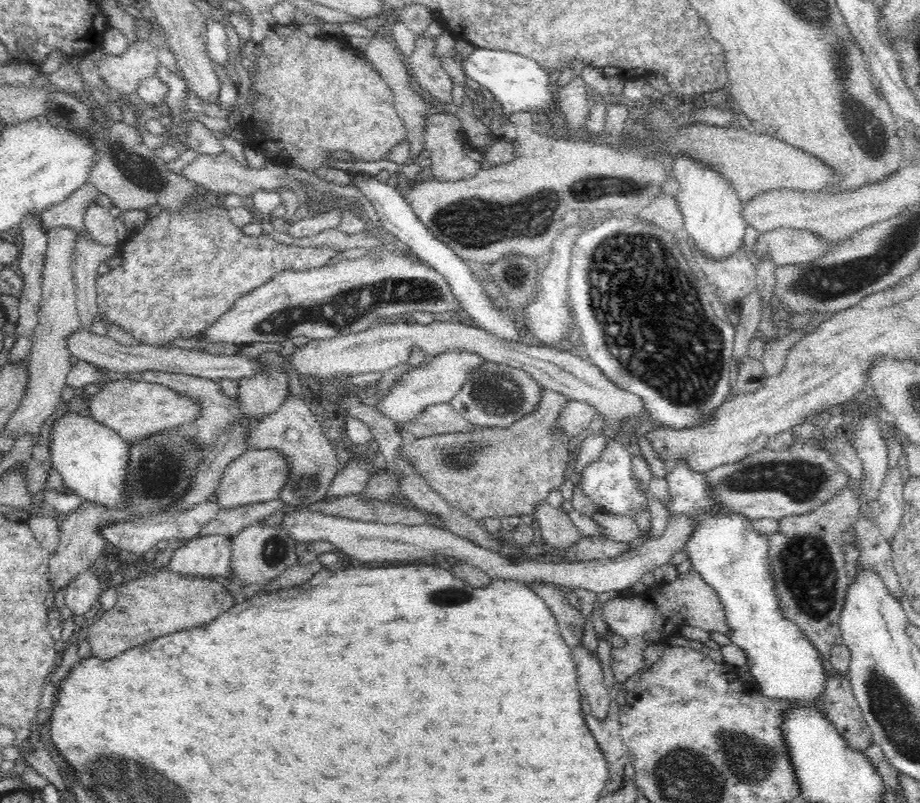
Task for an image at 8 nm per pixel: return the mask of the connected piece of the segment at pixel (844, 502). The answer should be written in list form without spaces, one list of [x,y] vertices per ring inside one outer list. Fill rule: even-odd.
[[[851,484],[812,512],[778,520],[777,534],[763,534],[769,541],[772,579],[774,591],[780,599],[780,609],[812,641],[824,664],[830,656],[832,646],[843,644],[840,612],[844,608],[850,583],[844,558],[844,543],[850,544],[846,530],[855,523],[860,505],[861,501]]]

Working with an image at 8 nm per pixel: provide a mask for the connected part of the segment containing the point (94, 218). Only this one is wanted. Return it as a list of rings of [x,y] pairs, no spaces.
[[[94,203],[84,215],[84,226],[92,240],[104,246],[115,248],[118,246],[114,217],[110,215],[108,208]]]

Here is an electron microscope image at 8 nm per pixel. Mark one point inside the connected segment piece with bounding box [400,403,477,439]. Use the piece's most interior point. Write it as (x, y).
(438, 419)

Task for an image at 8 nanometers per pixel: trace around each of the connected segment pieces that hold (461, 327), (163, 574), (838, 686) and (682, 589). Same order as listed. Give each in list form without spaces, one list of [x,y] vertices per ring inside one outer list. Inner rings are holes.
[[[381,321],[379,324],[370,327],[368,330],[349,334],[346,336],[337,336],[336,338],[308,341],[303,347],[298,347],[291,359],[286,359],[283,366],[285,372],[296,372],[298,376],[311,376],[316,378],[342,378],[346,375],[364,374],[364,372],[386,372],[398,364],[406,364],[412,348],[419,348],[430,356],[438,356],[442,352],[452,352],[452,350],[463,350],[464,352],[475,352],[481,354],[486,361],[496,362],[498,364],[507,364],[514,368],[525,370],[534,380],[540,383],[542,388],[559,392],[568,399],[588,403],[605,419],[621,421],[624,418],[632,416],[642,416],[644,403],[640,396],[636,396],[622,387],[618,388],[595,364],[589,360],[584,360],[577,355],[572,355],[568,351],[559,351],[555,347],[546,345],[530,346],[519,342],[508,342],[502,340],[482,328],[474,327],[472,324],[434,321],[425,325],[418,323],[406,323],[400,321]]]
[[[160,568],[155,574],[150,573],[145,577],[132,574],[126,581],[118,586],[116,604],[112,610],[104,612],[101,618],[95,622],[89,630],[88,640],[91,654],[100,660],[110,660],[114,656],[124,654],[130,648],[142,646],[150,640],[156,640],[164,634],[190,630],[204,626],[216,620],[220,614],[226,612],[232,604],[235,604],[232,594],[222,585],[211,578],[190,577],[170,571],[168,568]]]
[[[846,676],[826,679],[827,688],[822,696],[818,696],[814,707],[828,717],[828,722],[834,724],[850,747],[865,751],[873,743],[872,731],[853,694],[850,679],[846,679]]]
[[[691,568],[686,576],[678,575],[673,581],[654,584],[642,593],[608,601],[603,606],[603,619],[609,634],[618,634],[627,642],[625,647],[611,650],[610,666],[620,683],[625,683],[630,676],[646,666],[643,652],[647,646],[677,634],[684,625],[698,626],[708,633],[721,632],[726,636],[729,631],[723,604],[716,591]]]

